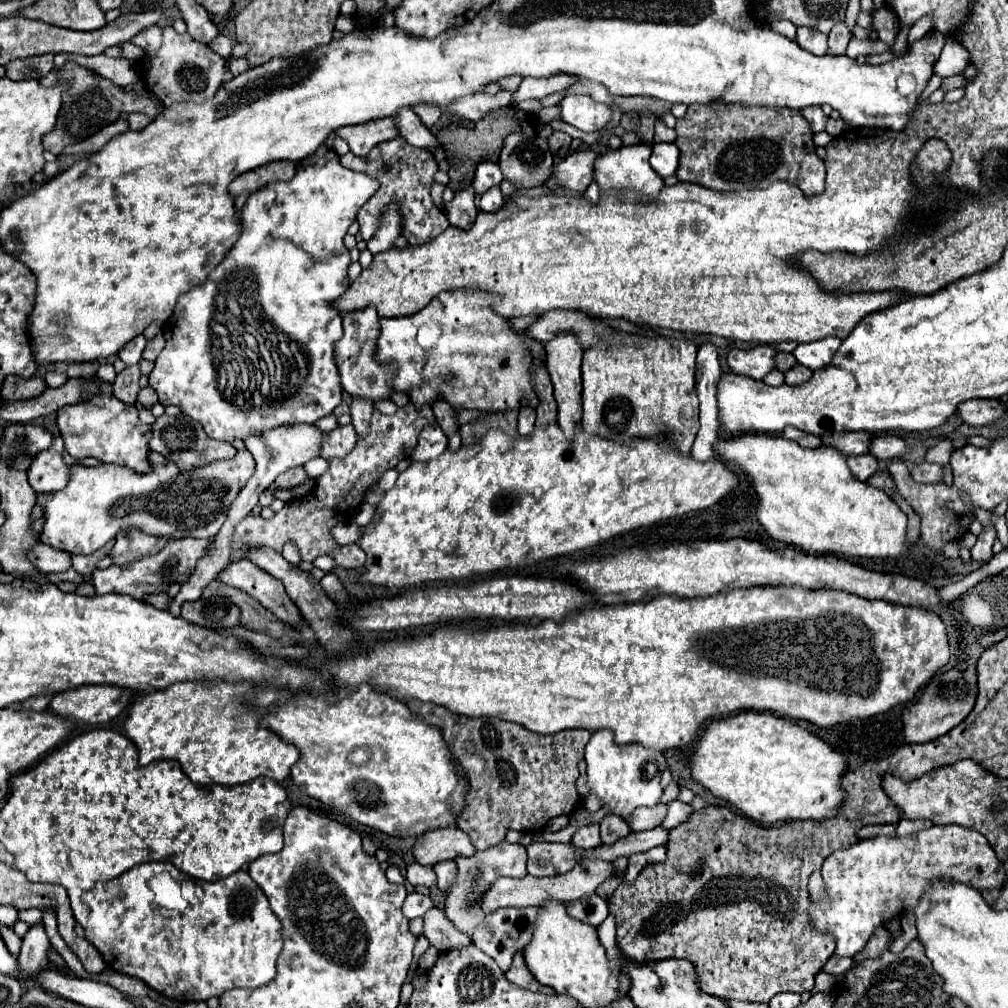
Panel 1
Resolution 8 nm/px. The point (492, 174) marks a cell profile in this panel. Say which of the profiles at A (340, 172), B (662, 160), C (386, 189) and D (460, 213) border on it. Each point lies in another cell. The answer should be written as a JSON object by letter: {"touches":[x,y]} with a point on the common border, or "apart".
{"A":"apart","B":"apart","C":"apart","D":{"touches":[473,189]}}

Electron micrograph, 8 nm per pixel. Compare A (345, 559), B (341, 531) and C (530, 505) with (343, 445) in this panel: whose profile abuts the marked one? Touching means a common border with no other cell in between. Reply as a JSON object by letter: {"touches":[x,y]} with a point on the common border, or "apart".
{"A":{"touches":[345,454]},"B":"apart","C":"apart"}

